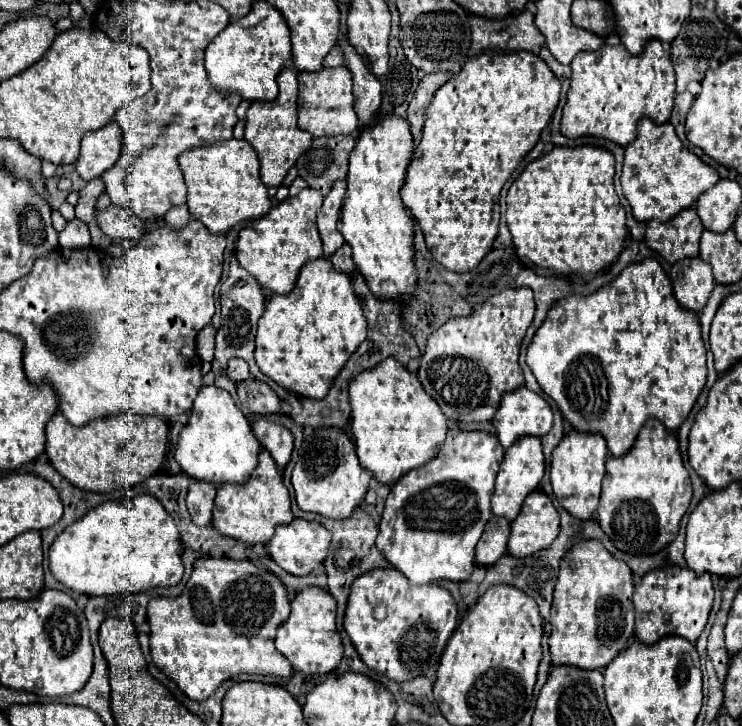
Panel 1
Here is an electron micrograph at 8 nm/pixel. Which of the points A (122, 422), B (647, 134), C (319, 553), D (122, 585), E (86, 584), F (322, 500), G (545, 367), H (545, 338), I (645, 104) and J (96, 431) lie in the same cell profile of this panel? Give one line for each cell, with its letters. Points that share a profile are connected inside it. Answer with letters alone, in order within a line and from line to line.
A J
B
C
D E
F
G H
I

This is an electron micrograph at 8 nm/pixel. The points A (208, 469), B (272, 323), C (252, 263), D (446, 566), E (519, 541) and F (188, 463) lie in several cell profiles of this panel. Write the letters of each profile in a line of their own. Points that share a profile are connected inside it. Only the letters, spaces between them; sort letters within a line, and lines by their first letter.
A F
B
C
D
E

